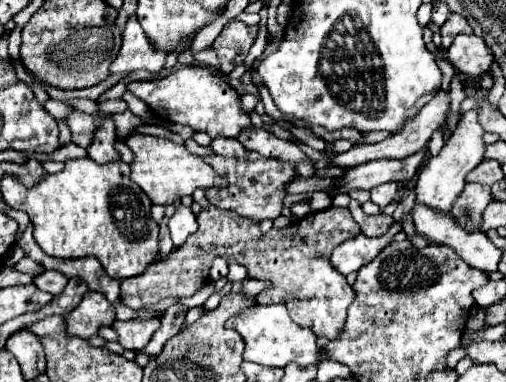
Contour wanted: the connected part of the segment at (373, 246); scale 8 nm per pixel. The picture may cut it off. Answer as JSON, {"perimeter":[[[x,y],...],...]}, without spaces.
{"perimeter":[[[393,222],[391,230],[379,238],[369,238],[369,236],[355,236],[353,240],[343,242],[341,246],[337,246],[331,254],[331,264],[335,270],[339,270],[341,274],[351,274],[357,272],[363,264],[369,264],[381,248],[385,248],[385,244],[389,244],[393,240],[393,236],[403,230],[403,226],[399,222]]]}

